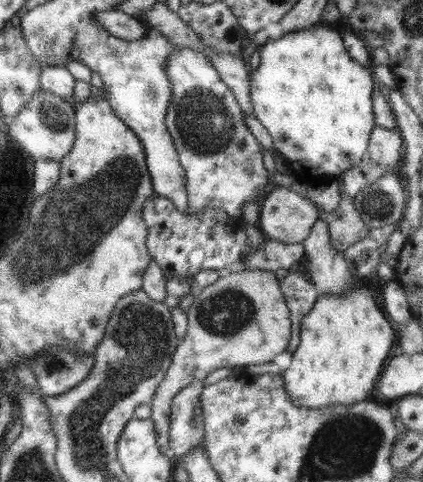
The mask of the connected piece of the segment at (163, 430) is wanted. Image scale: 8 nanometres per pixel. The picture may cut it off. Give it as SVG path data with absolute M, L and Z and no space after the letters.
M242 270L222 273L222 276L215 283L204 287L195 294L194 302L186 314L188 316L187 333L177 344L172 364L168 367L164 378L158 383L156 392L150 402L150 419L155 424L158 446L162 454L172 460L173 450L169 445L169 422L173 396L194 380L205 379L210 372L214 372L217 368L241 366L245 369L250 365L262 365L274 361L276 356L287 350L291 337L288 305L284 300L275 273L267 270Z

